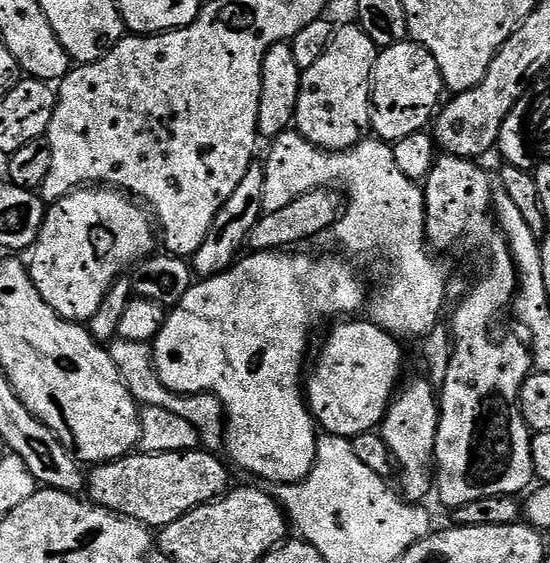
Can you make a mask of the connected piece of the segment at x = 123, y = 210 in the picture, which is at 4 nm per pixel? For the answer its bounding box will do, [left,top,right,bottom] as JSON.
[29,186,156,320]

